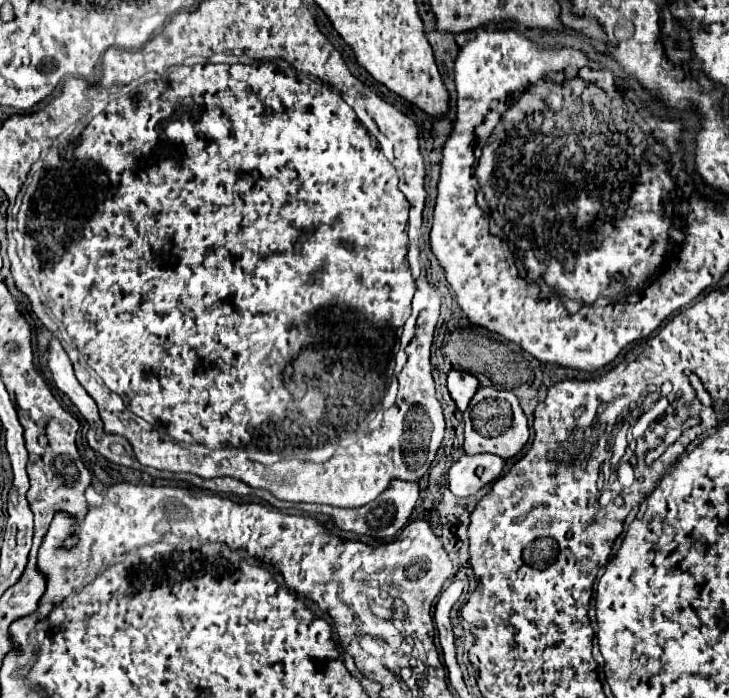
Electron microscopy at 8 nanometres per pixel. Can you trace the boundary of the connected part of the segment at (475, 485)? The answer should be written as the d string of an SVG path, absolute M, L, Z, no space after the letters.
M463 454L449 470L449 488L457 498L477 494L483 486L497 480L505 460L495 454Z

